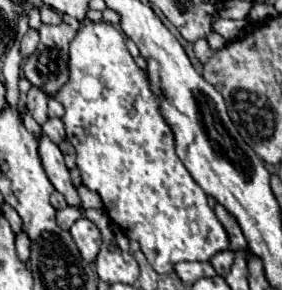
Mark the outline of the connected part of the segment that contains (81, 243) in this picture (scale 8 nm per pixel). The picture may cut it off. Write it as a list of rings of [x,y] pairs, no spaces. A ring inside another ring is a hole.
[[[81,217],[71,229],[71,235],[83,255],[85,261],[95,261],[99,247],[101,247],[101,233],[97,229],[97,225],[85,217]]]

